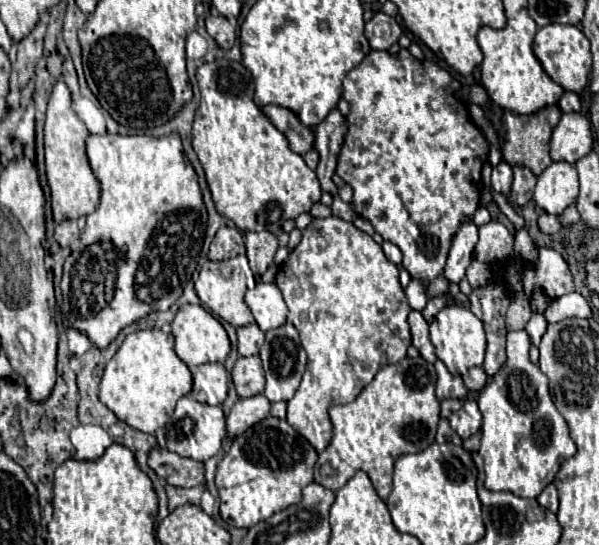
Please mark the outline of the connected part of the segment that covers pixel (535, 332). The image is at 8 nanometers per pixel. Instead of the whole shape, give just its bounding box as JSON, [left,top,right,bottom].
[526,314,548,346]

